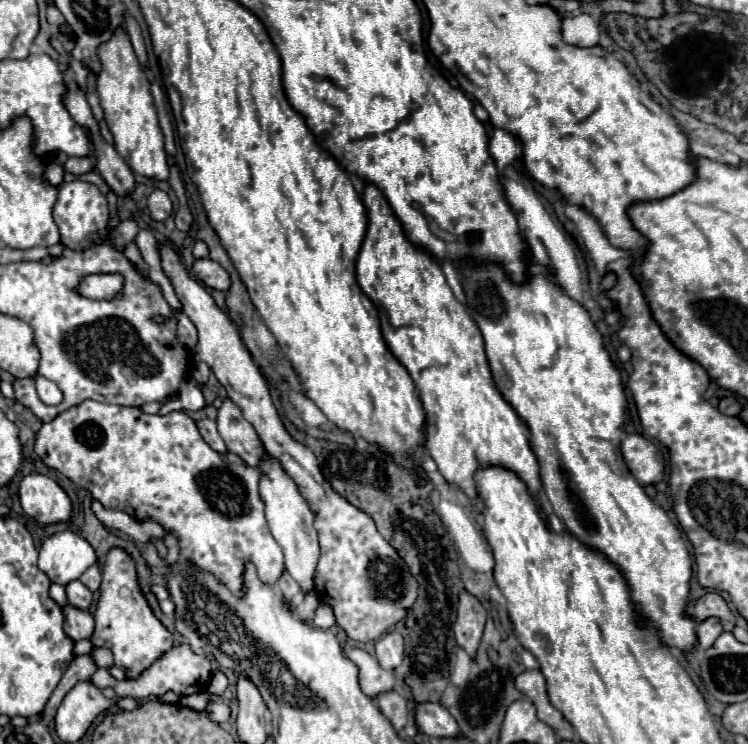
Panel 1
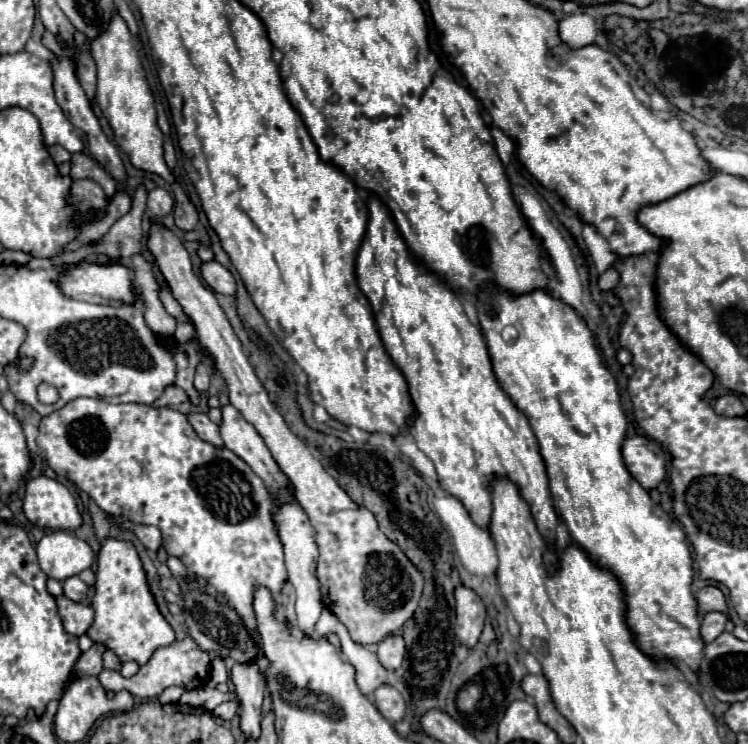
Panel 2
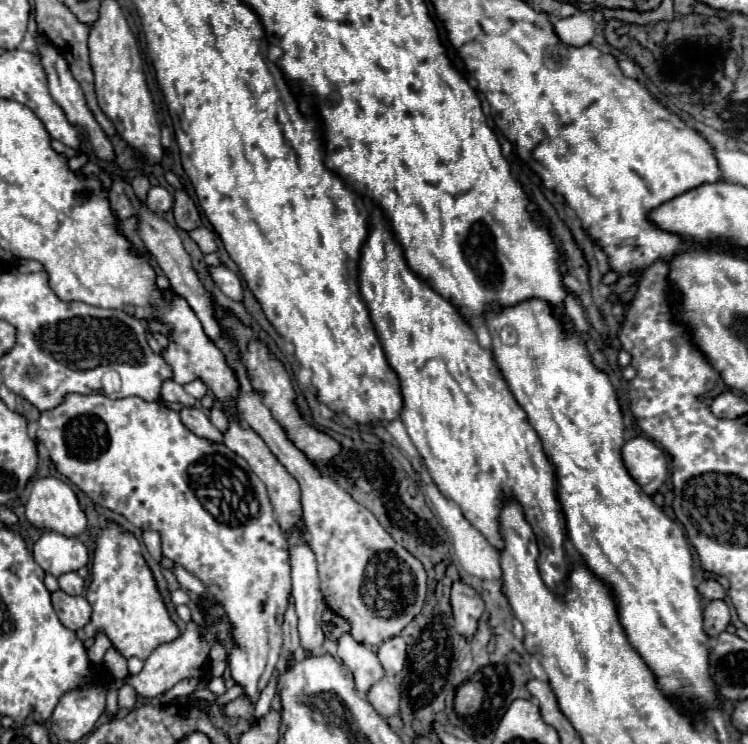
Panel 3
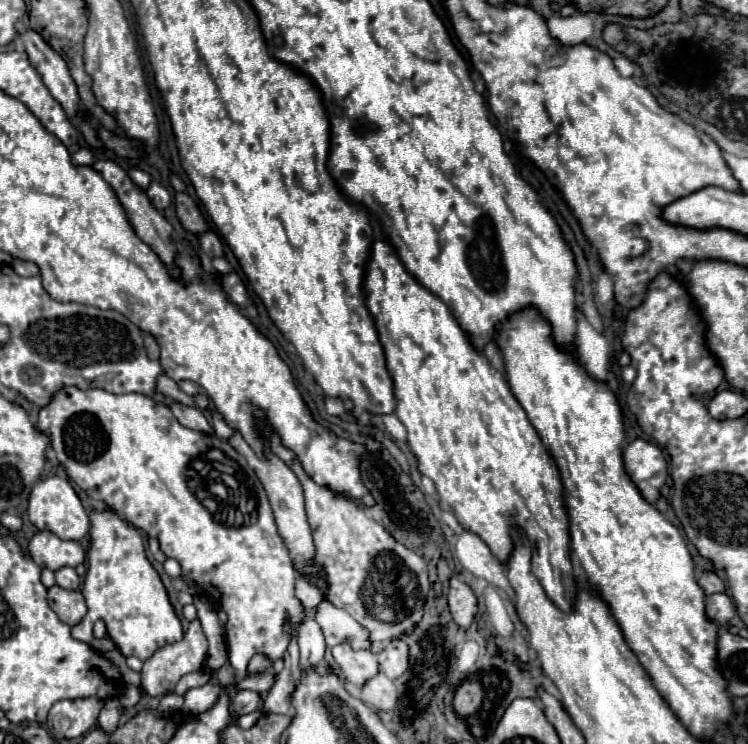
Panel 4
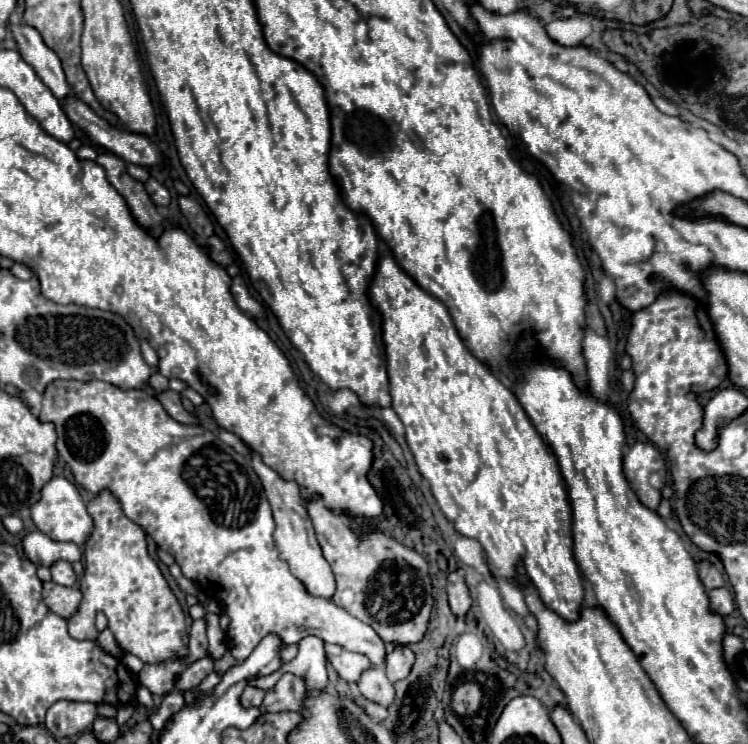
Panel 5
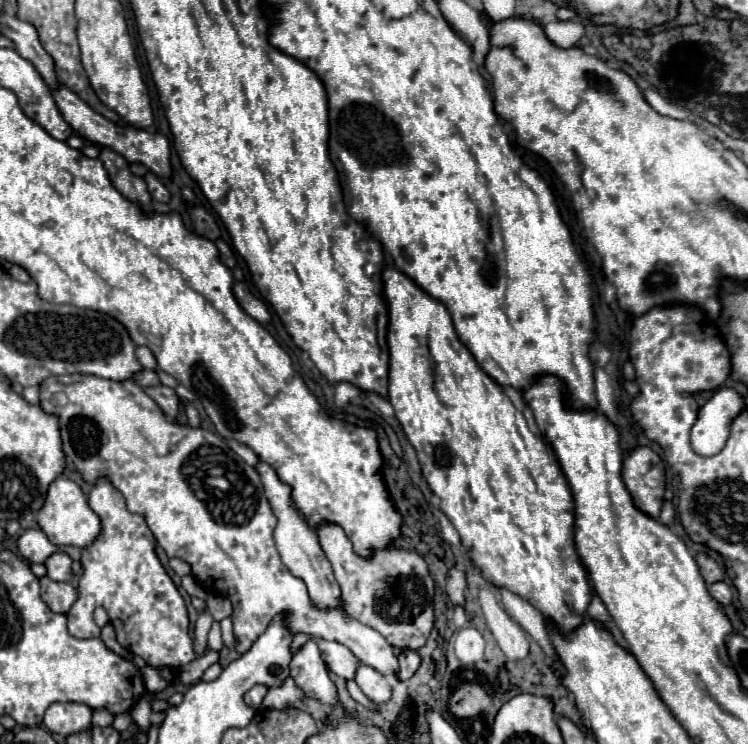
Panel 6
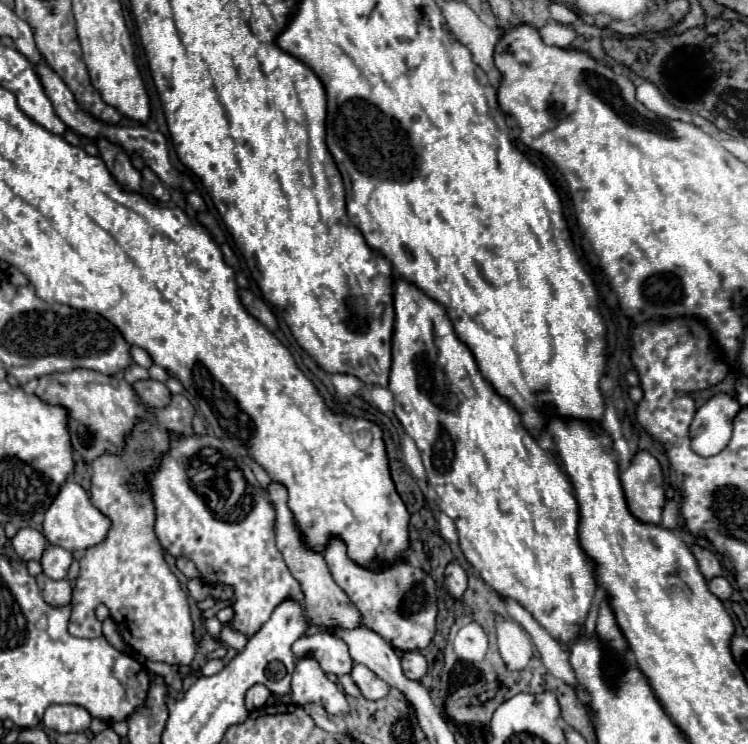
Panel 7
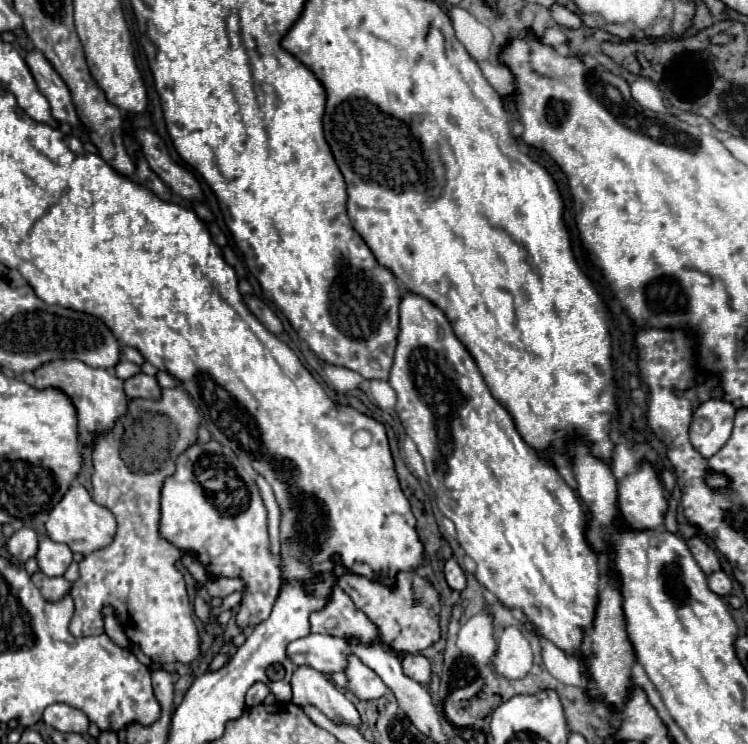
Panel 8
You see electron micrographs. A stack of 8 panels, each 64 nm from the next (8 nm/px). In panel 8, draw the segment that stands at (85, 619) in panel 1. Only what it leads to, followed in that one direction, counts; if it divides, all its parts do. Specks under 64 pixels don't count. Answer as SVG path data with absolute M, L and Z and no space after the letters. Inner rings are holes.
M42 576L40 592L48 602L58 602L70 592L70 582L66 578L48 578Z

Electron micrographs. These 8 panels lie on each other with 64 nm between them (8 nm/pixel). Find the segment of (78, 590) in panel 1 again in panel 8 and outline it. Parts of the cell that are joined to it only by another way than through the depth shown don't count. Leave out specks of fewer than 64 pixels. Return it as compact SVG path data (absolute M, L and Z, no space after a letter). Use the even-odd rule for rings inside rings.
M48 538L40 540L40 548L36 554L38 566L46 576L64 576L66 568L72 562L72 552L66 544L56 544Z

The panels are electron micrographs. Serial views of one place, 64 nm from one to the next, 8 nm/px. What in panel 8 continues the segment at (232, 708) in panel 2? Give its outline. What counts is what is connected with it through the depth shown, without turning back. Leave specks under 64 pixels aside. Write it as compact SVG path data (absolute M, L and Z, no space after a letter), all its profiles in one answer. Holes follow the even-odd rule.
M256 682L248 692L246 692L246 706L252 708L252 706L258 706L264 702L264 698L270 694L268 686L262 684L262 682Z

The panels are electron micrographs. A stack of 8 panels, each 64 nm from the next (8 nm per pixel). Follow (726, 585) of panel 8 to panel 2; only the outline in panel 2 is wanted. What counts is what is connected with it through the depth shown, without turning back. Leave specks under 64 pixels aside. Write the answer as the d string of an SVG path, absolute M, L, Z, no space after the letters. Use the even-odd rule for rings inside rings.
M708 612L702 616L702 626L700 626L700 634L704 644L710 644L712 640L716 640L716 636L720 636L720 632L724 632L724 624L726 624L726 616L720 612Z

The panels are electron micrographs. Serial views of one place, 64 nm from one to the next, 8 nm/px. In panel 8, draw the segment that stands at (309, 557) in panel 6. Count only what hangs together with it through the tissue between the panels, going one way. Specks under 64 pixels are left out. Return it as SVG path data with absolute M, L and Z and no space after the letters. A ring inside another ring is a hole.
M336 584L330 590L326 606L310 614L310 632L340 638L358 636L366 644L378 638L378 628L368 620L364 612L354 606L350 596Z

